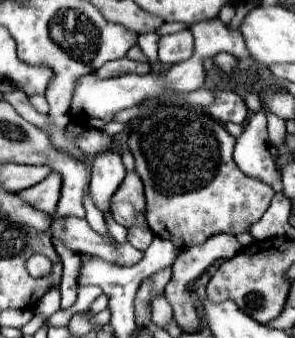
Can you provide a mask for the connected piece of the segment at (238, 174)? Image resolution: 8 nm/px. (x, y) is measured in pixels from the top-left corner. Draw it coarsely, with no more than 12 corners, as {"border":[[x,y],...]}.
{"border":[[158,109],[128,145],[148,225],[178,249],[236,235],[274,197],[234,137]]}

